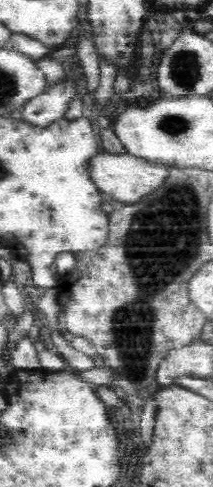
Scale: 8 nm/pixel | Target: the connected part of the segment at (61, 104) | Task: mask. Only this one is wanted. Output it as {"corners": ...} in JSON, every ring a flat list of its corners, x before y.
{"corners":[[70,79,48,87,20,108,23,120,39,127,46,126,53,120,64,116,68,102,78,93,73,80,70,81]]}

